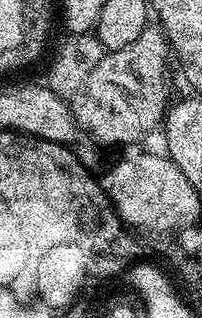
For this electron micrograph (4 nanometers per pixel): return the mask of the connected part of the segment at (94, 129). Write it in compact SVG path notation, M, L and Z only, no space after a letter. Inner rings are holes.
M153 23L145 27L143 33L141 33L139 37L135 39L135 41L131 41L131 43L128 45L123 45L122 49L106 51L104 57L102 57L102 59L99 61L99 65L95 65L95 69L91 69L89 71L89 76L85 78L84 87L82 87L81 90L77 92L75 98L72 100L71 106L77 126L81 128L82 132L84 132L86 136L90 135L90 137L93 138L95 142L106 143L106 145L109 147L117 147L119 145L133 145L143 140L156 126L157 128L160 126L160 123L162 122L164 114L167 110L169 103L169 100L167 101L167 97L169 95L169 91L167 89L166 65L169 59L171 61L171 48L169 46L168 39L164 35L164 31L162 31L160 26L157 26Z

